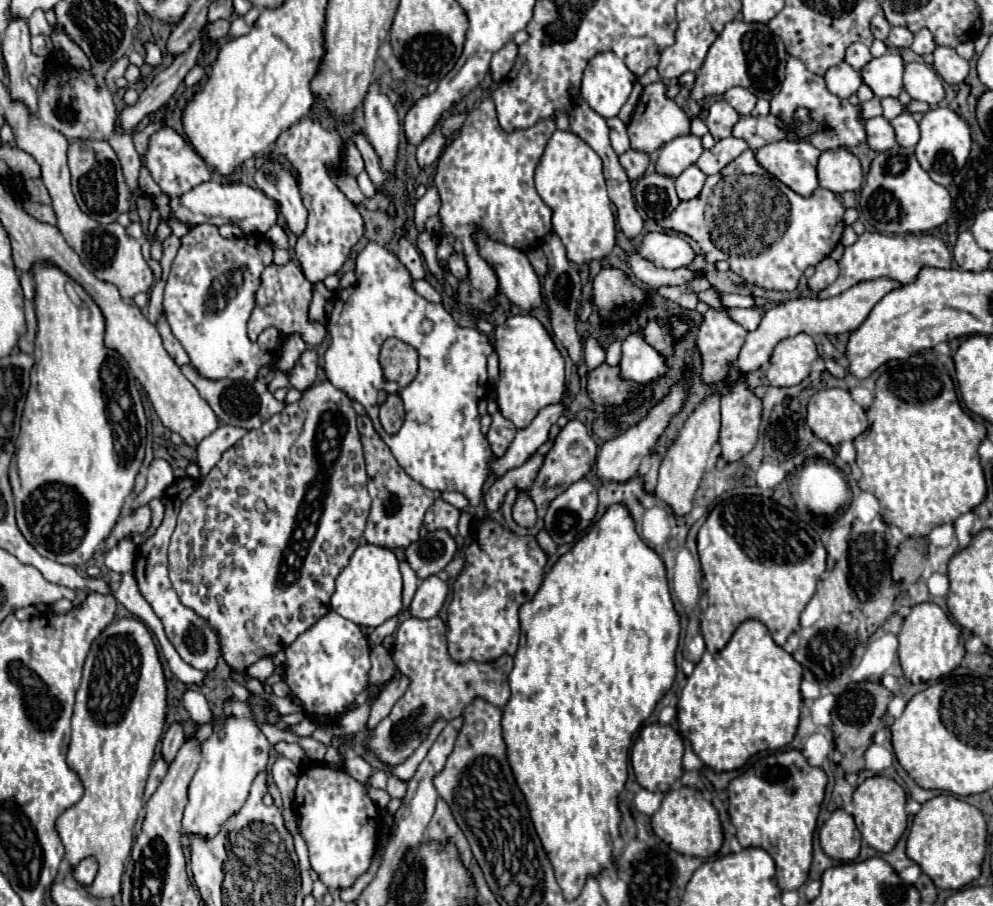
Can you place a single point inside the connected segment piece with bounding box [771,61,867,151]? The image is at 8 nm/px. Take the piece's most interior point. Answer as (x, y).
(839, 124)

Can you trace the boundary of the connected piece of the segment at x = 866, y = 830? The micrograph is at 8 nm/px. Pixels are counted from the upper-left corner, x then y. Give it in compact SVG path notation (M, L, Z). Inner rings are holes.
M871 777L865 779L853 793L853 819L863 839L881 853L887 853L895 847L899 837L907 827L907 811L905 811L905 791L889 777Z

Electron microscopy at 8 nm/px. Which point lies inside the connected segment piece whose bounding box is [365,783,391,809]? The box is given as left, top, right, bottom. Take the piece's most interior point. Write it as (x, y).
(378, 796)

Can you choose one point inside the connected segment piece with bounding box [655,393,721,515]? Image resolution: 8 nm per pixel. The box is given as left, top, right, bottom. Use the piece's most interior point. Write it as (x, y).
(685, 461)

